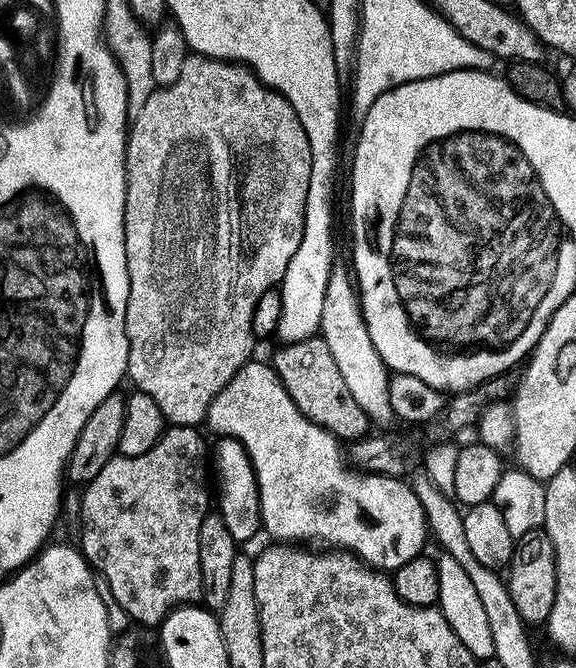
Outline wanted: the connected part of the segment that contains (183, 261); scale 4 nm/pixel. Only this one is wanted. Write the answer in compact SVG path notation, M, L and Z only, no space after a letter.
M190 54L184 60L182 70L178 74L178 78L174 78L174 82L168 88L157 87L156 92L152 92L140 104L140 109L135 109L134 115L130 120L128 129L128 145L124 151L124 169L126 170L126 202L124 203L124 245L126 246L126 270L128 271L128 301L126 302L126 318L124 325L126 326L126 338L128 339L128 370L127 379L136 383L135 387L141 392L145 392L158 404L158 410L162 410L165 421L172 426L196 426L207 417L208 407L213 398L221 392L226 386L226 382L230 382L230 378L234 378L234 374L242 365L247 364L253 355L252 343L254 337L252 334L252 319L254 318L254 306L258 306L258 298L262 298L262 294L266 294L268 288L274 288L284 279L290 258L294 258L294 254L298 250L298 246L302 242L302 234L304 233L304 207L306 206L306 198L309 194L309 186L312 183L312 151L310 150L309 139L306 138L306 132L302 129L302 124L298 120L298 116L294 113L294 106L290 106L290 102L286 102L286 98L282 94L278 94L273 88L268 87L259 76L250 68L245 68L242 64L234 64L231 60L215 60L209 56L198 56Z

